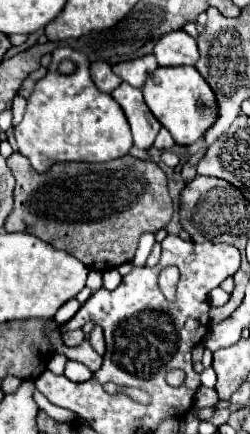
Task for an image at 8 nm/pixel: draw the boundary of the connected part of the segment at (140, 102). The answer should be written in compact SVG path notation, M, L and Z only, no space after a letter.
M122 82L112 92L112 98L122 106L122 110L124 110L124 114L126 114L130 126L132 126L134 146L148 150L162 126L154 118L154 114L148 110L148 106L146 106L146 102L142 98L142 90Z

